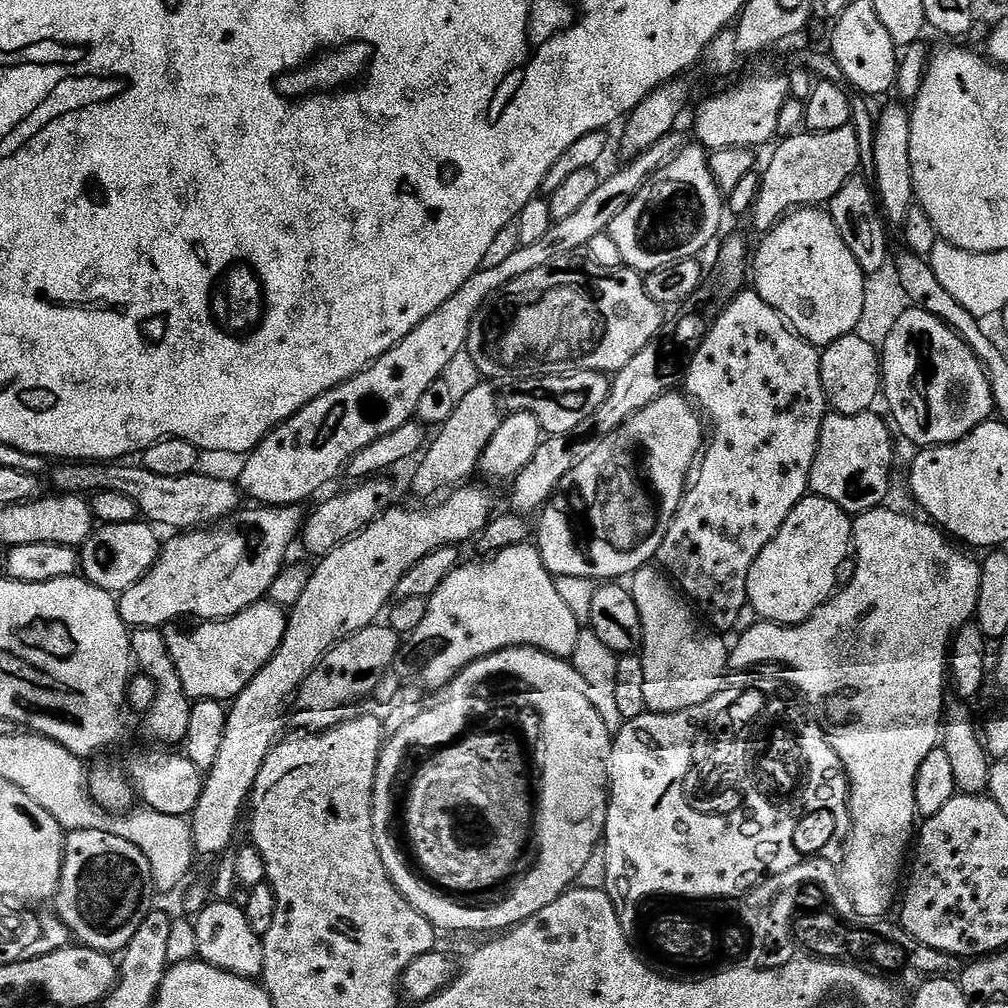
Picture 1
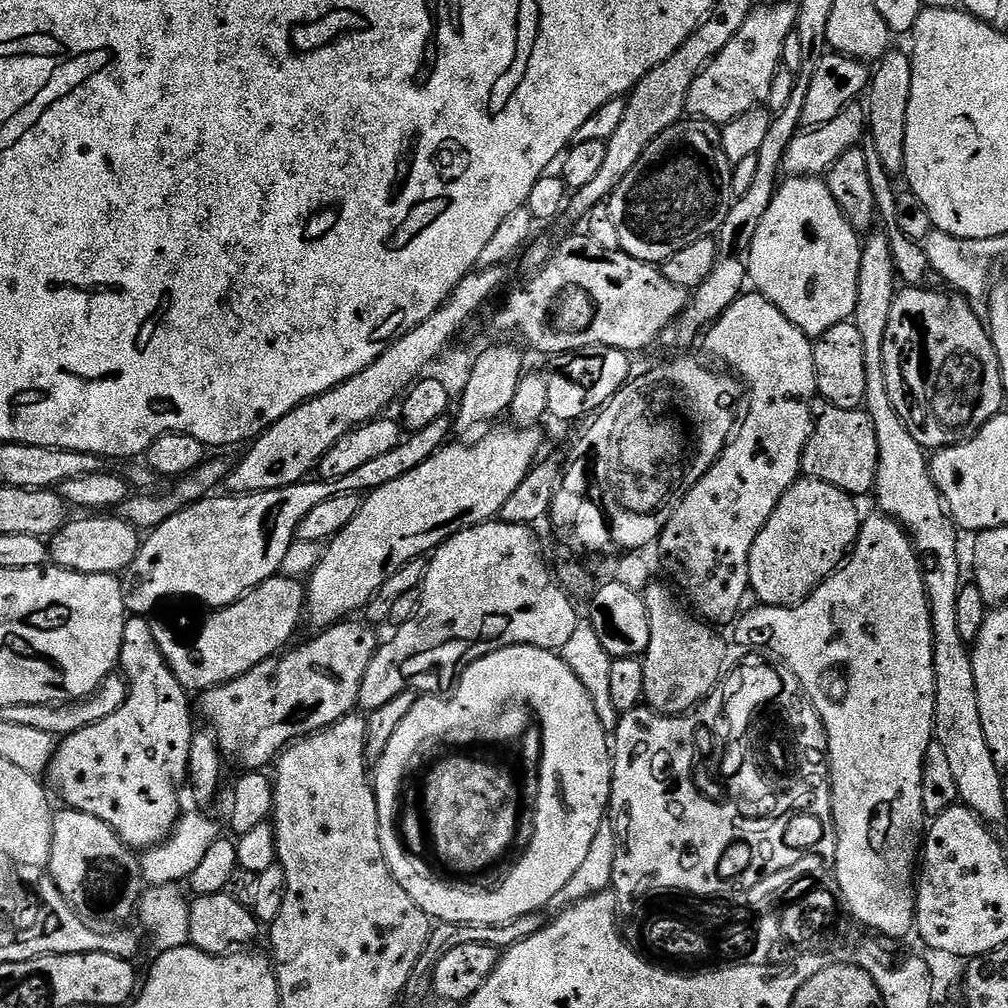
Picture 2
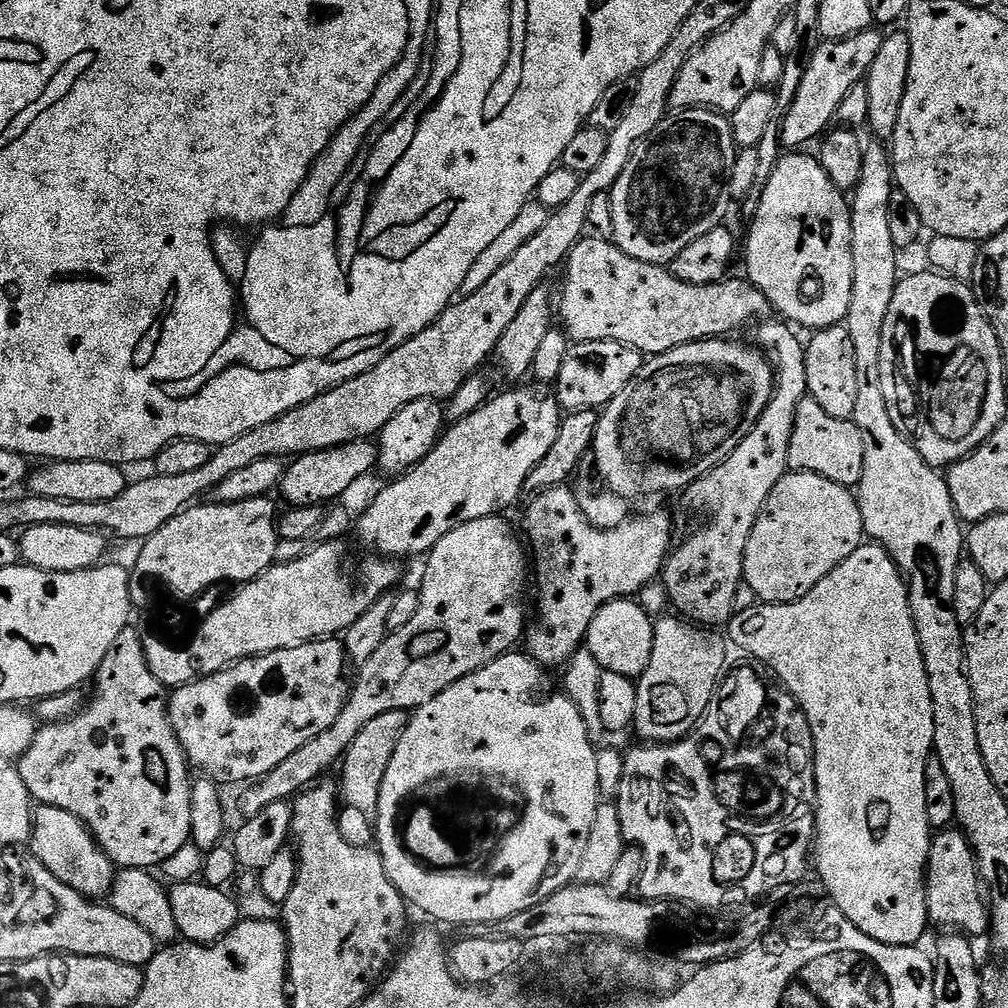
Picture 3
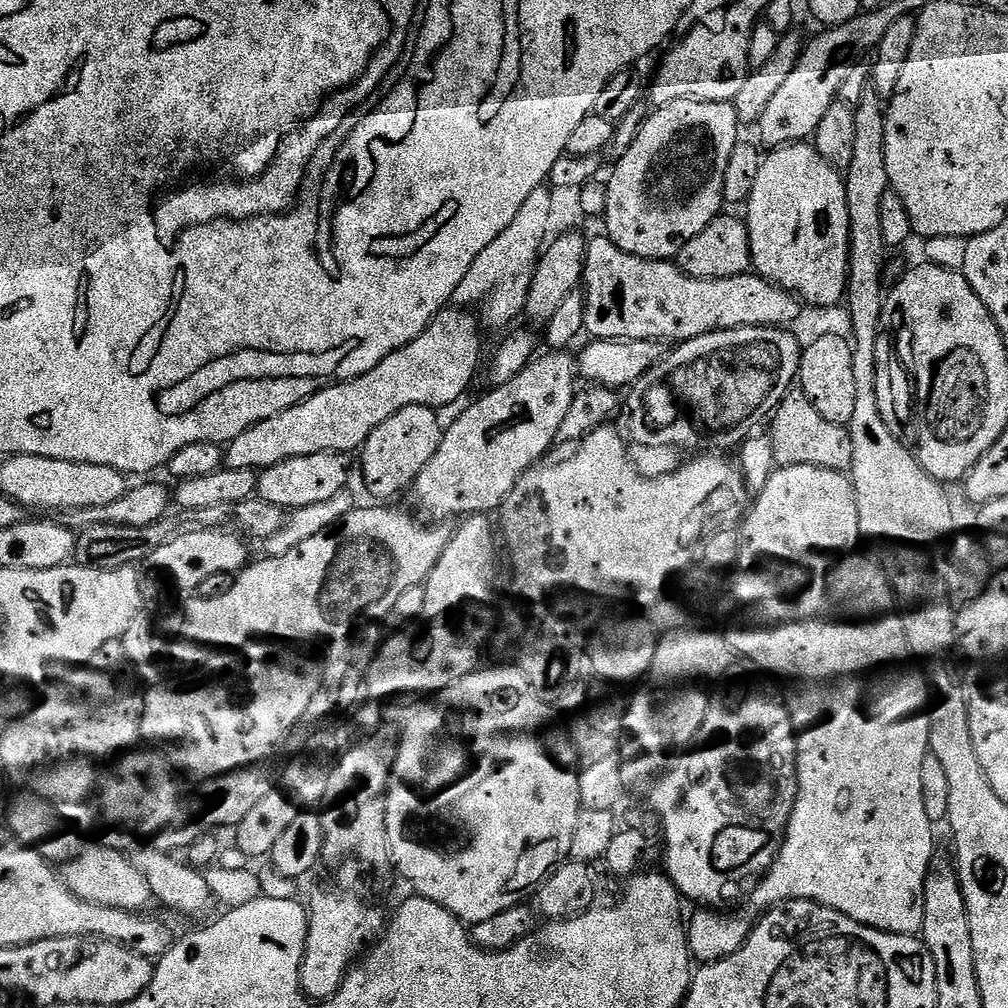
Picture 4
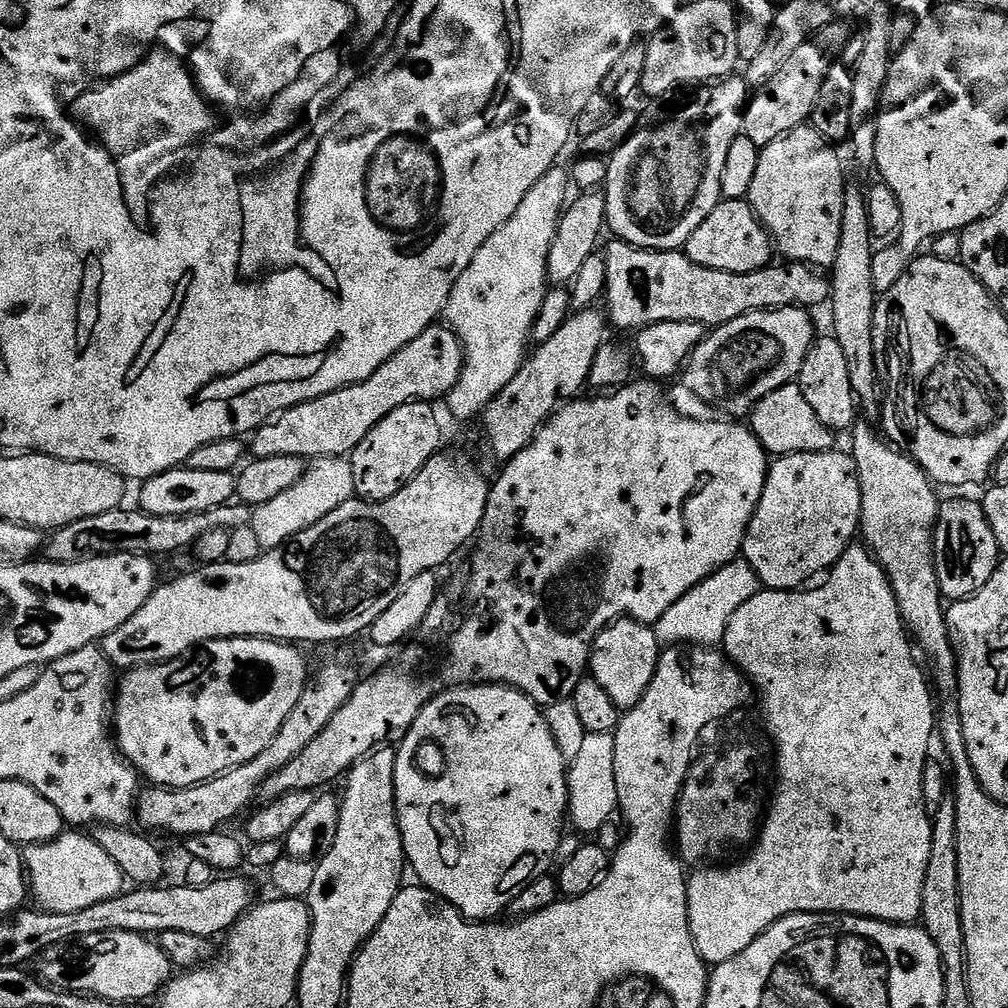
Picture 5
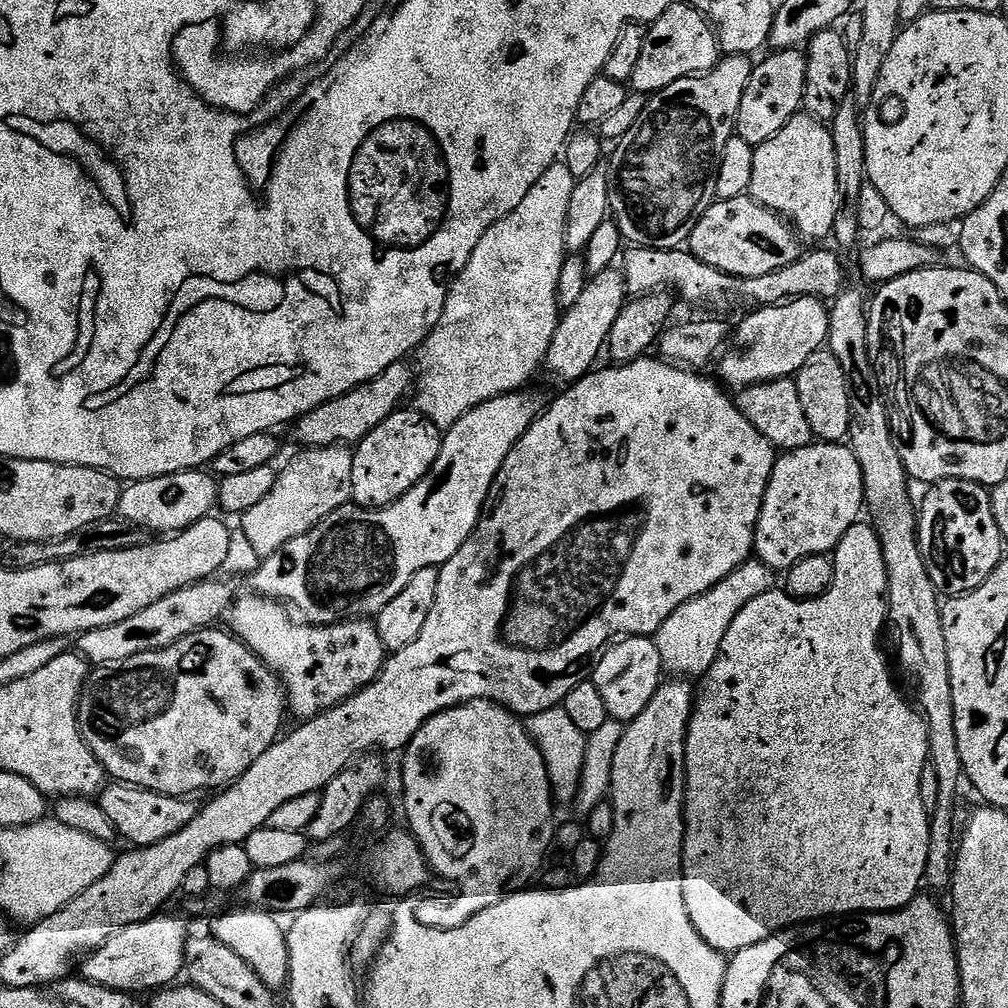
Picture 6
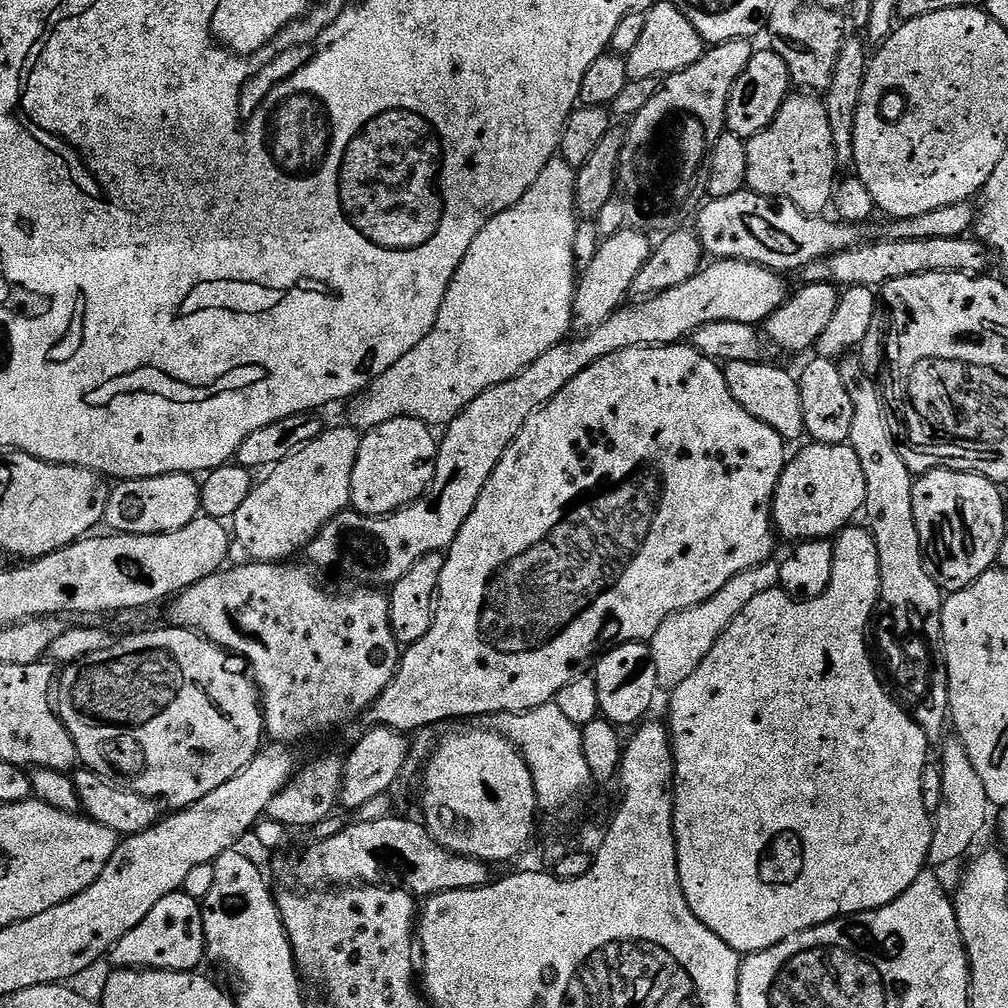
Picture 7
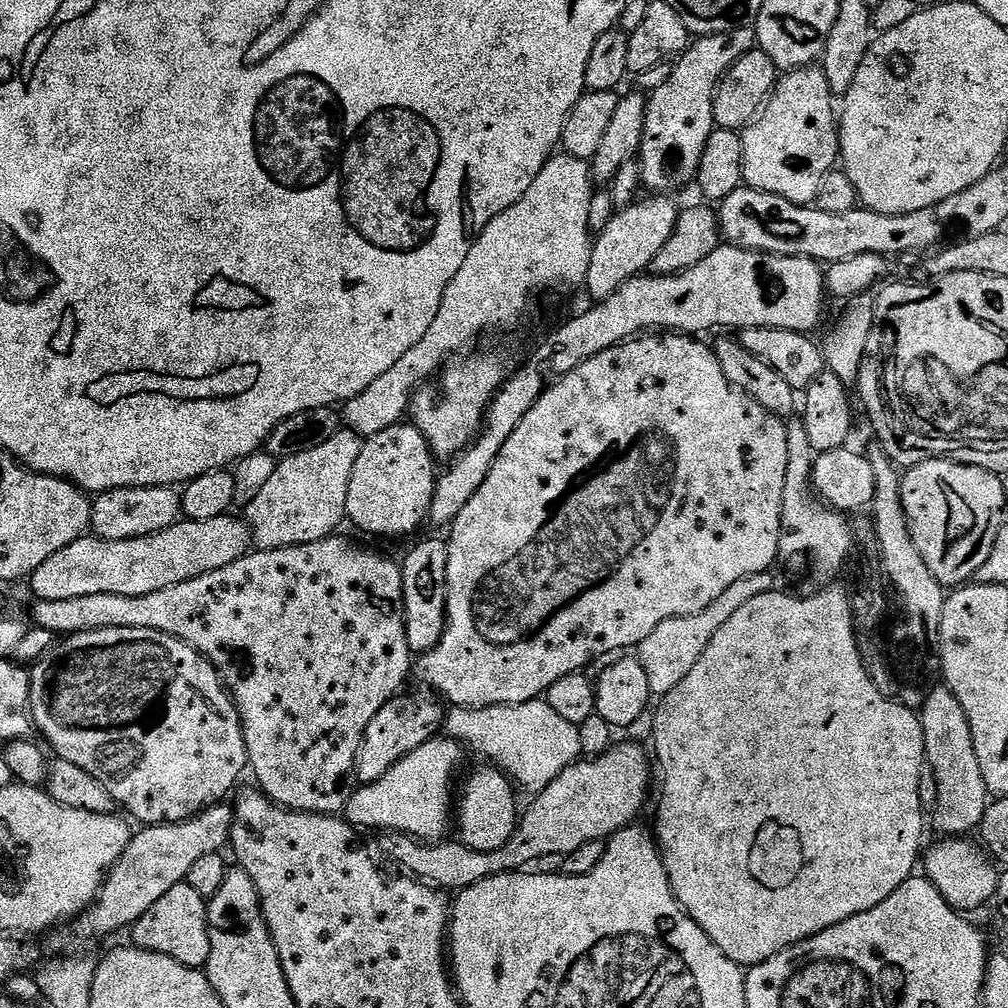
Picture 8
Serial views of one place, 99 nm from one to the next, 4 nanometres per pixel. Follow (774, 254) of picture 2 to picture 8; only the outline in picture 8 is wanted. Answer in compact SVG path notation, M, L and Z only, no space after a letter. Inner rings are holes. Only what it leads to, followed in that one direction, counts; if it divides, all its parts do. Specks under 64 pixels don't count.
M820 66L798 68L795 72L777 79L772 95L768 97L758 119L743 129L740 141L744 151L743 183L770 194L778 194L795 204L811 205L822 186L822 178L837 167L840 158L840 134L838 131L838 108L826 82L824 69Z

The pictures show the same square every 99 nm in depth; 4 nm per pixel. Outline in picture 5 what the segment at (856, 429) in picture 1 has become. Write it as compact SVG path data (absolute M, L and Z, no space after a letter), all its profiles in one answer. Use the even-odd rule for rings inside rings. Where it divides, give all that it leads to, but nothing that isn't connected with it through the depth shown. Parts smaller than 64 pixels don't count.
M796 382L782 386L758 401L750 413L750 427L765 452L776 458L799 452L826 452L833 447L832 429L823 424L818 414L814 414Z

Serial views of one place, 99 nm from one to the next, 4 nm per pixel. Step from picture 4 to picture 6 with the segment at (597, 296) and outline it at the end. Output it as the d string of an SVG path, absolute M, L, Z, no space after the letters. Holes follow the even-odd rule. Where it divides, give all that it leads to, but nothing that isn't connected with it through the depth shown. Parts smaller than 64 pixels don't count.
M632 246L623 253L622 264L623 260L624 284L636 298L669 288L674 290L679 299L681 296L692 304L716 304L727 296L737 296L740 300L753 300L753 305L767 306L797 300L800 296L815 296L825 302L831 302L846 287L844 264L832 252L805 251L794 262L790 262L790 266L782 266L782 270L762 274L753 280L742 280L739 276L728 276L724 272L714 270L714 266L706 266L688 250Z

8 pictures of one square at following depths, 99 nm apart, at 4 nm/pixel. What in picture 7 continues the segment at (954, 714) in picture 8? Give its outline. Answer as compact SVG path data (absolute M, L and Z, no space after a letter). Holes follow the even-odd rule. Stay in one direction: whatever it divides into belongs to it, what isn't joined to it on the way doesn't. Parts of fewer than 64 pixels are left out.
M945 739L940 750L942 754L938 757L938 763L942 774L942 801L933 815L933 831L928 851L928 864L934 868L956 861L969 850L985 828L990 811L982 778L979 778L960 740Z

